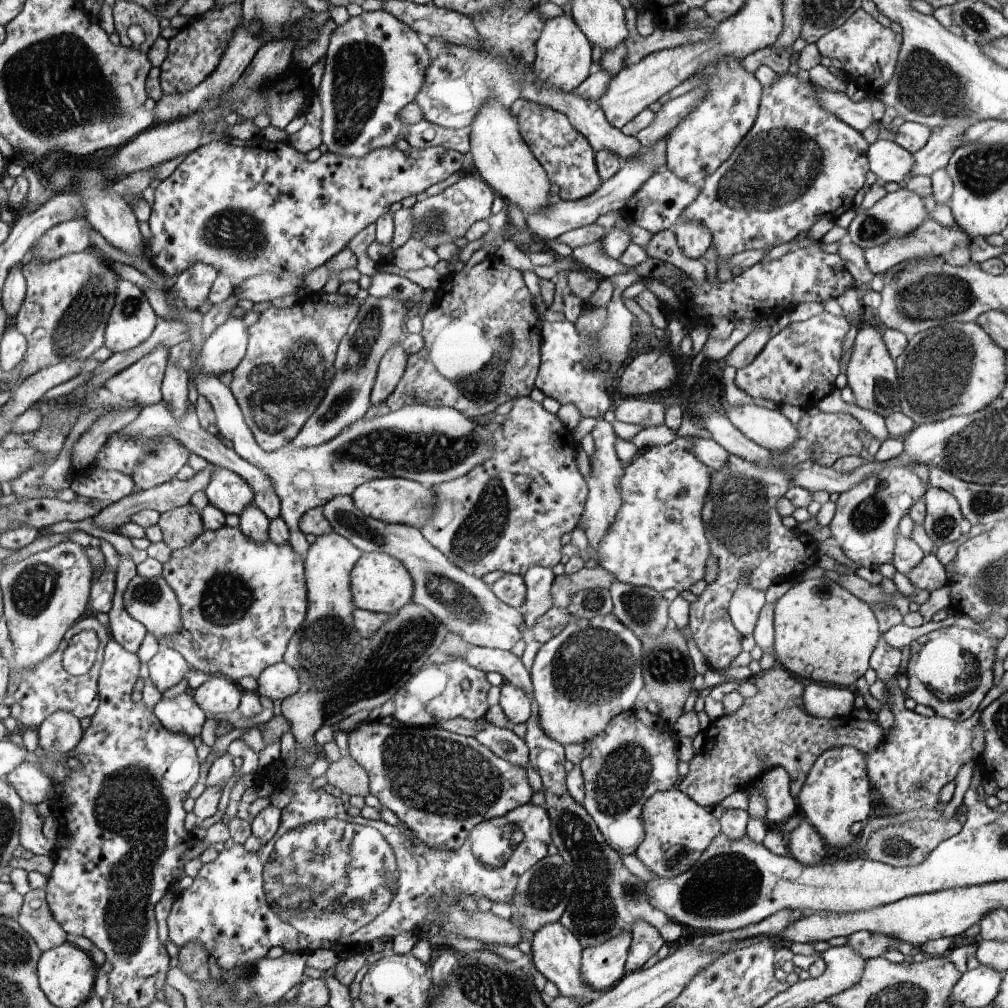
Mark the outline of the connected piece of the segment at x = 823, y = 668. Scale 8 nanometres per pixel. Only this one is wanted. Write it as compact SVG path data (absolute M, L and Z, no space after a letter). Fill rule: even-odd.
M815 578L795 582L774 608L774 650L776 663L788 672L834 686L850 688L866 674L880 635L878 620L863 600L837 582Z

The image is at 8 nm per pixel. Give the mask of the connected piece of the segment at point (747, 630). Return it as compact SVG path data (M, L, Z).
M752 585L738 586L732 595L728 605L728 614L732 619L734 628L744 633L744 636L752 635L758 617L766 600L765 592L755 590Z

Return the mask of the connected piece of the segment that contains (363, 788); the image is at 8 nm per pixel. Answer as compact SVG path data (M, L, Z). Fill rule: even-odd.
M341 757L330 763L325 772L328 782L350 796L368 796L371 793L370 776L352 757Z

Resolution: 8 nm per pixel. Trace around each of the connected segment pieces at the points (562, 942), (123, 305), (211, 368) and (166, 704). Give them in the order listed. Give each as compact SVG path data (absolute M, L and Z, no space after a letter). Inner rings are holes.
M558 920L544 924L543 928L536 930L533 934L531 954L536 969L546 981L553 982L558 986L560 996L576 998L576 1000L580 1000L581 1006L592 1003L599 995L594 992L592 986L588 986L582 980L580 968L582 967L583 950L584 947L581 942L578 942L578 938L566 926L562 926L562 922Z
M119 279L115 306L112 308L104 334L104 346L113 353L132 350L132 348L136 348L136 346L148 340L158 324L158 314L152 308L151 302L148 302L147 294L144 290L138 288L132 281Z
M230 316L222 326L218 326L212 334L205 339L200 350L200 372L212 374L220 378L222 374L232 372L247 351L248 326L243 318Z
M186 690L176 698L162 697L154 706L153 712L168 732L190 736L192 740L200 736L207 719L204 711L197 706L190 690Z

